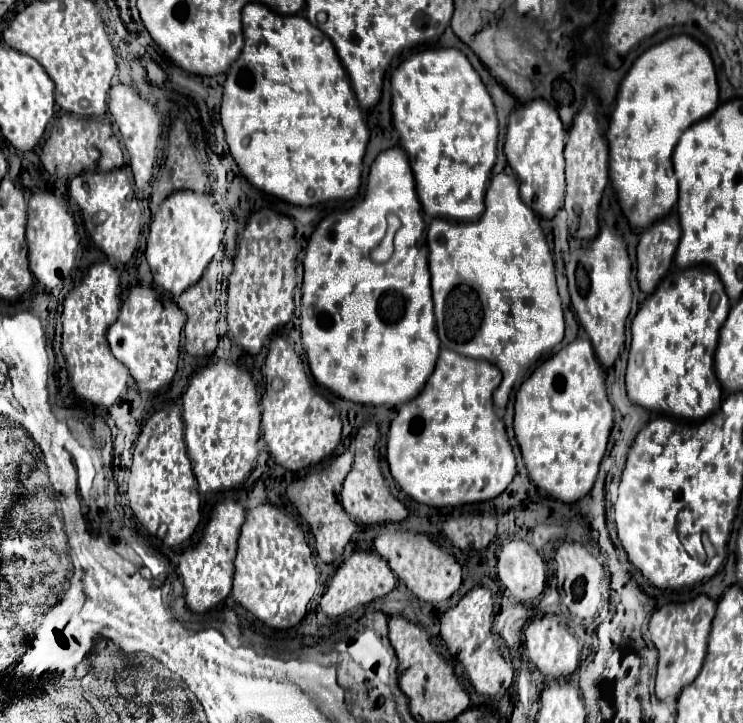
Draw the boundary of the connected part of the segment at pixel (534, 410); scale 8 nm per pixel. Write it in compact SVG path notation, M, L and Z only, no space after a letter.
M577 339L563 347L559 353L541 363L517 389L515 395L515 421L513 431L519 443L529 479L553 499L563 503L575 503L585 497L597 477L599 463L607 449L609 433L613 427L613 407L605 393L605 371L599 365L593 347L587 339Z

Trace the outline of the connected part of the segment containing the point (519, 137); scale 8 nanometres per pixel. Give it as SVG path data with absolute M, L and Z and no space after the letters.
M535 99L531 103L515 109L509 117L509 127L507 127L505 145L503 145L507 163L519 177L521 199L525 201L525 205L529 205L537 215L541 215L545 219L553 219L555 213L563 207L565 137L567 137L567 131L561 123L561 119L541 99Z

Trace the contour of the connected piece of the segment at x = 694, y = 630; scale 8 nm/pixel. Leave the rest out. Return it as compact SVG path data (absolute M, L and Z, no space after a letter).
M699 595L689 603L667 603L653 613L649 621L649 633L659 651L659 669L655 683L655 695L659 701L667 697L677 697L683 687L693 683L699 675L707 653L707 635L715 617L715 605L717 603L707 595Z

